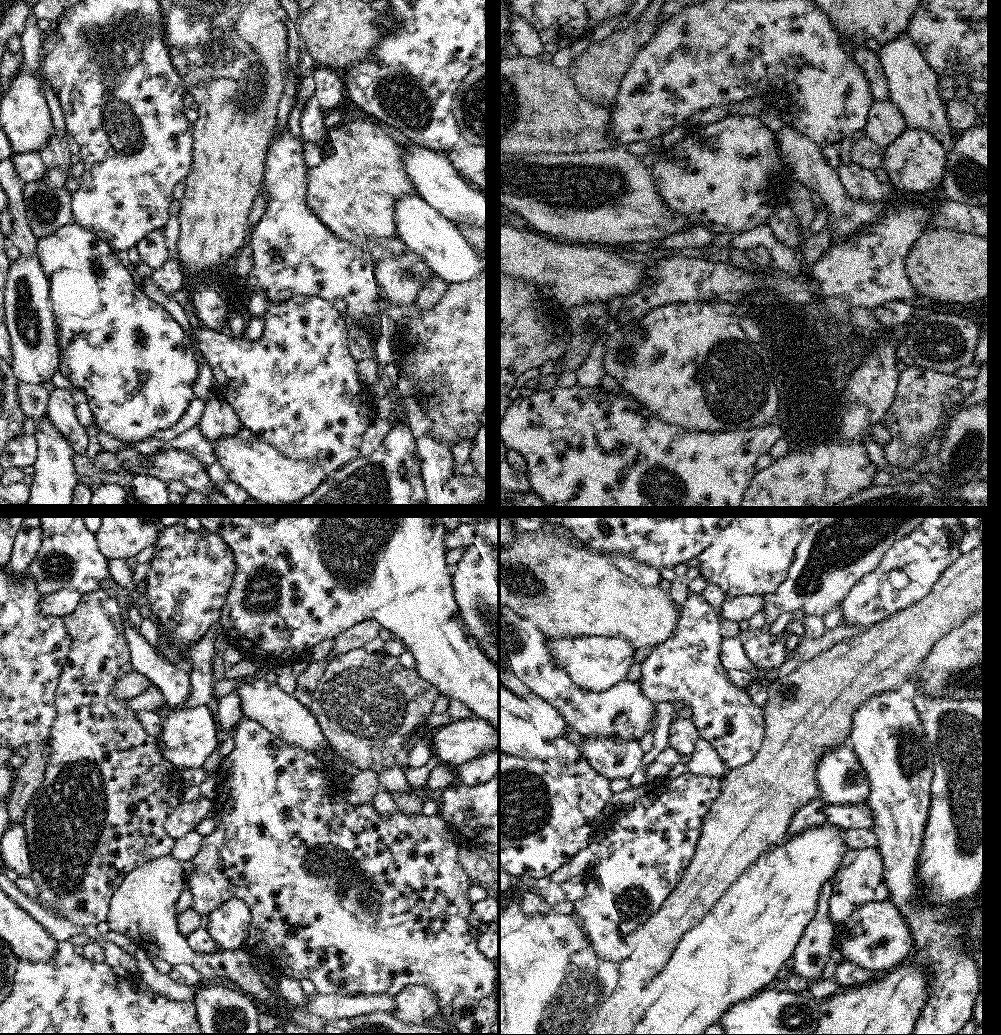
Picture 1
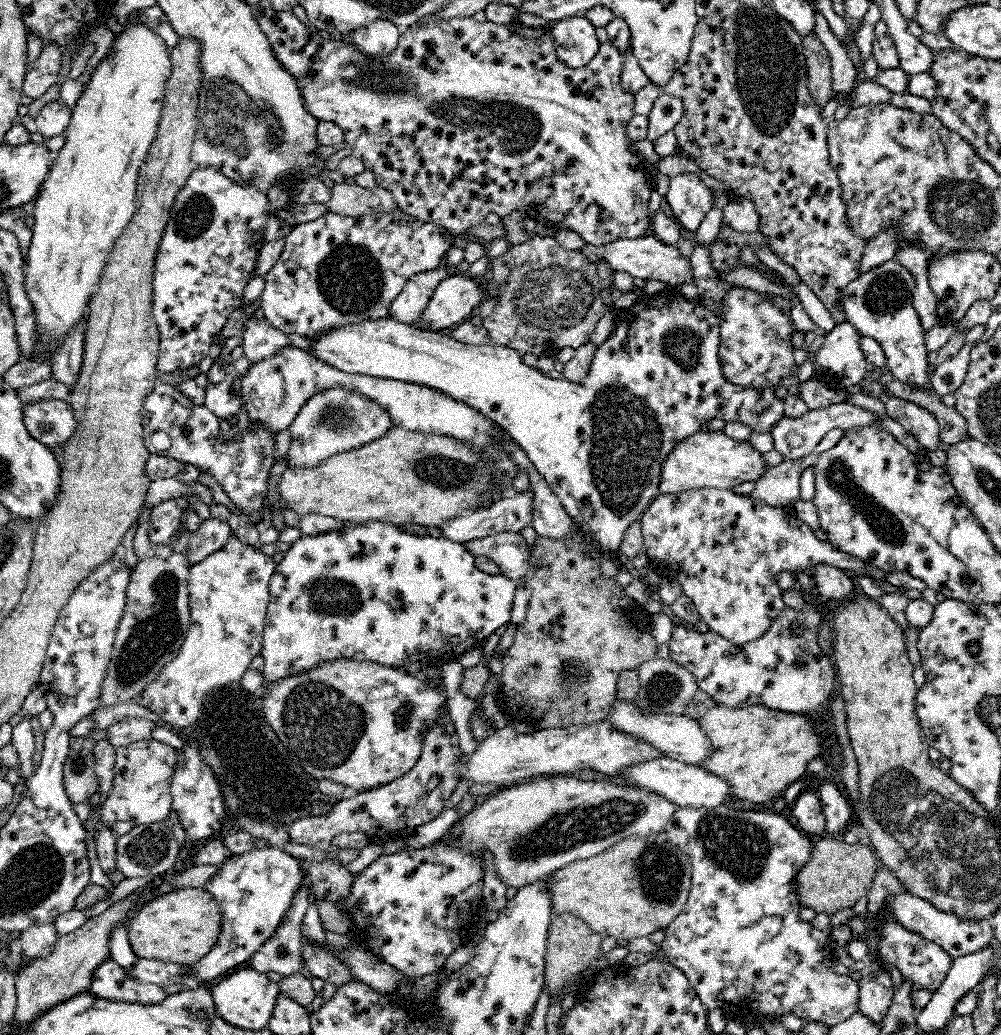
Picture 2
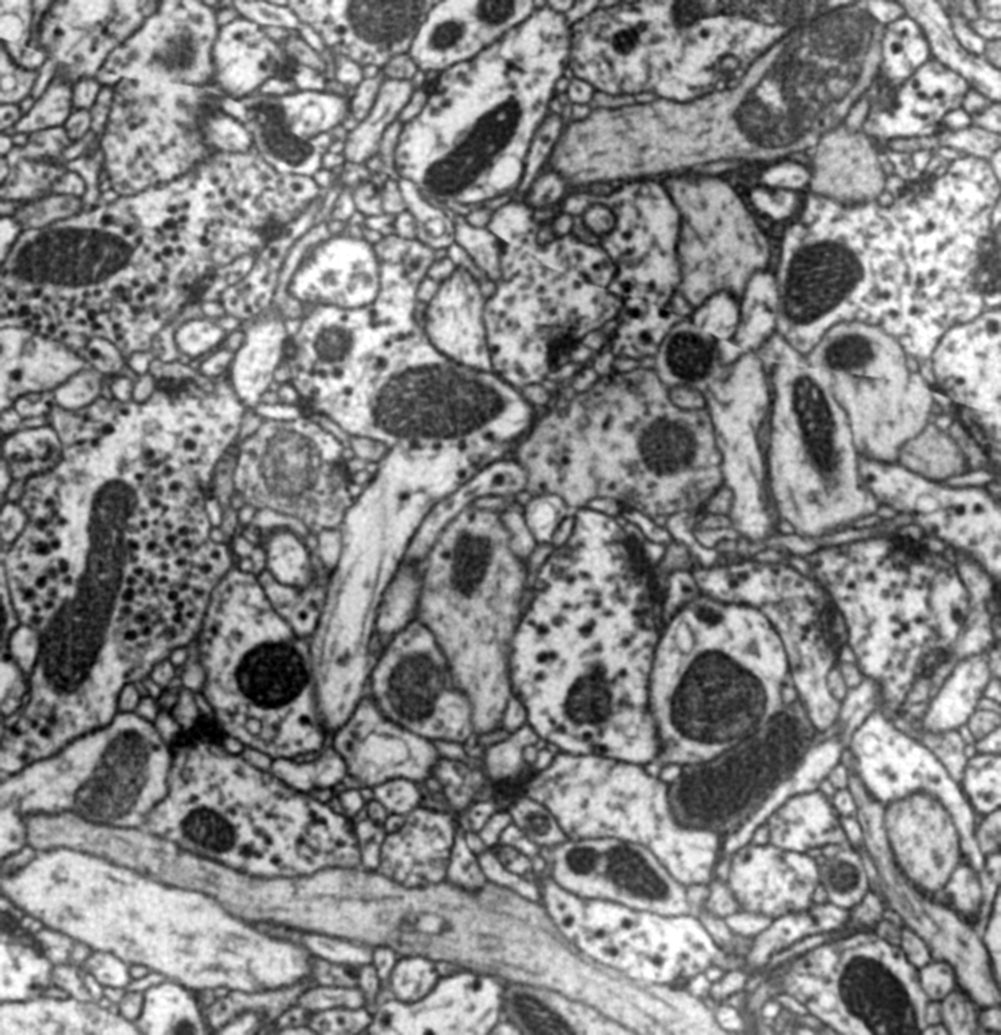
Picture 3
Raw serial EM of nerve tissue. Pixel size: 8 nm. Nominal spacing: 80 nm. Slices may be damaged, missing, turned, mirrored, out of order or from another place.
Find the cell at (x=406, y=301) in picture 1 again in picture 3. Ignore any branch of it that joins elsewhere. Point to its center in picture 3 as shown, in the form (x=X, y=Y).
(x=738, y=397)

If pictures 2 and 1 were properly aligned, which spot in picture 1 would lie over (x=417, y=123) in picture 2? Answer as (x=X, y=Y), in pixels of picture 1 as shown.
(x=410, y=919)

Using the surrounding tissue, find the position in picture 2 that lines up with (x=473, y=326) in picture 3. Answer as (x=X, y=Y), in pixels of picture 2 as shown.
(x=696, y=478)

